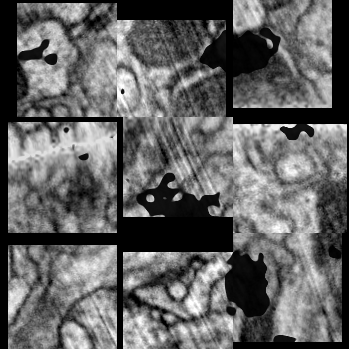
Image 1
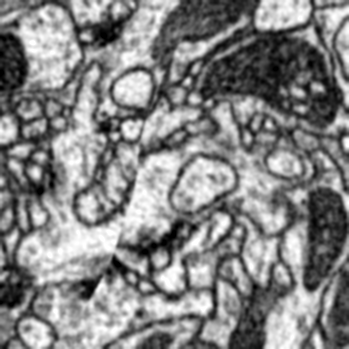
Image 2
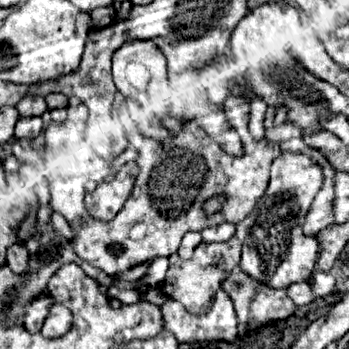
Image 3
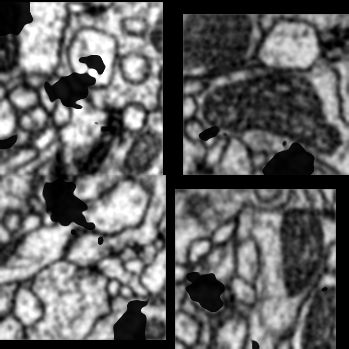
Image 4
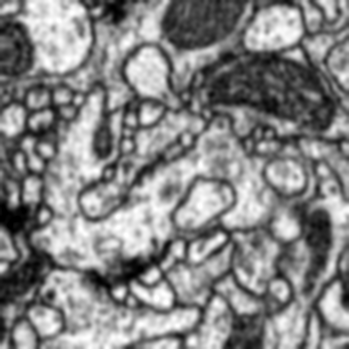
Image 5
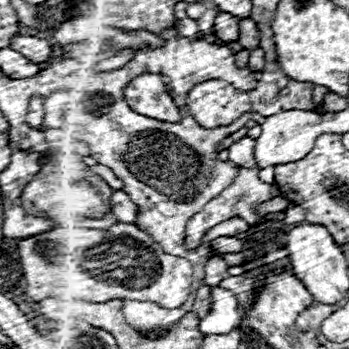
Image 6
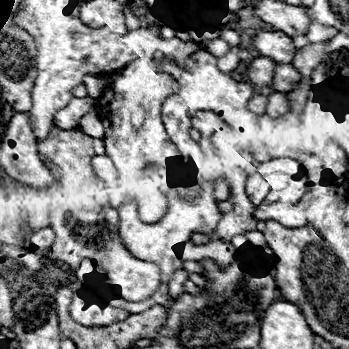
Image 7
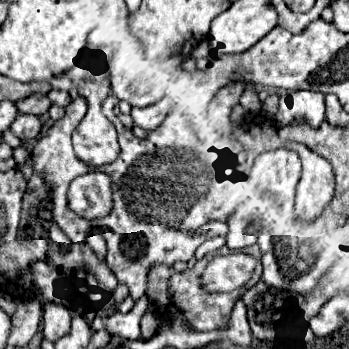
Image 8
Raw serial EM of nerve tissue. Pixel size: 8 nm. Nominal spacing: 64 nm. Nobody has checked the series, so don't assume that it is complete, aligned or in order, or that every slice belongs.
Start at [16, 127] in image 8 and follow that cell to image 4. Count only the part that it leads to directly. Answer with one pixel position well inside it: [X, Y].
[36, 121]

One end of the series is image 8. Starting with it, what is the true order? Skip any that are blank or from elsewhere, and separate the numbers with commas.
8, 6, 3, 7, 5, 2, 1, 4

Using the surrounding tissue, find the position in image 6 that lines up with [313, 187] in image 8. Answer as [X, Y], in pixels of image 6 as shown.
[153, 321]

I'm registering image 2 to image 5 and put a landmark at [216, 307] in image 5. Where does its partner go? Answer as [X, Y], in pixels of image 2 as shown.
[226, 295]

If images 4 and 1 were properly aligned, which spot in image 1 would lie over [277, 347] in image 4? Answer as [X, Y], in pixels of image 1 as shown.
[308, 305]

